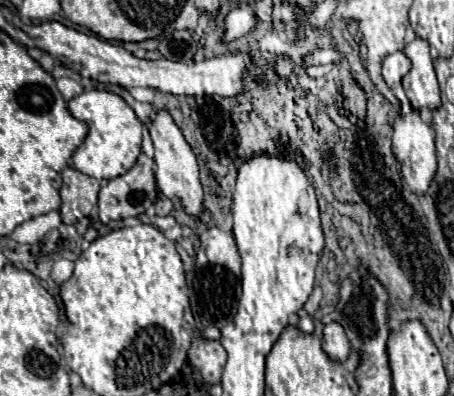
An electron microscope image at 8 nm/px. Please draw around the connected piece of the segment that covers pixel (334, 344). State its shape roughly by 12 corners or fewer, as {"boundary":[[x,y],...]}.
{"boundary":[[340,323],[324,327],[322,349],[330,359],[344,361],[350,341]]}

